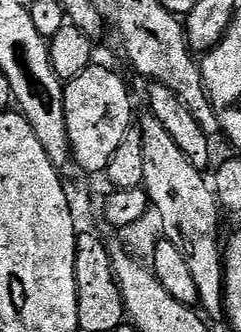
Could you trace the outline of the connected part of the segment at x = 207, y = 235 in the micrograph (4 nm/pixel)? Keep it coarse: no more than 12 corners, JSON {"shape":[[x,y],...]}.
{"shape":[[147,116],[142,187],[208,315],[225,310],[221,207],[204,171]]}

